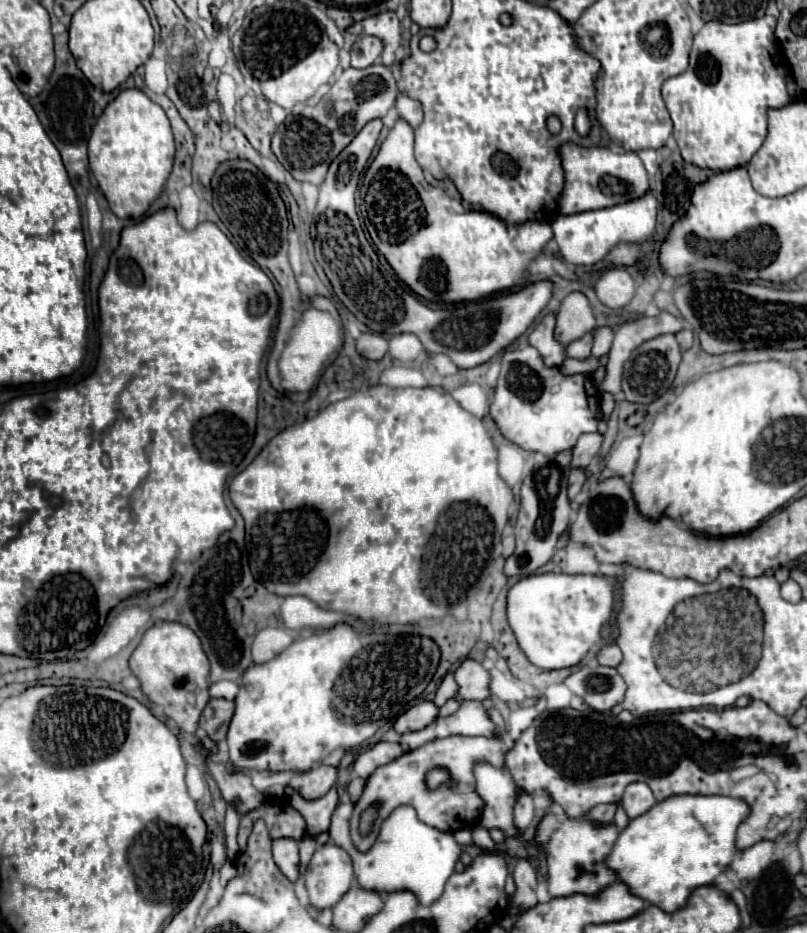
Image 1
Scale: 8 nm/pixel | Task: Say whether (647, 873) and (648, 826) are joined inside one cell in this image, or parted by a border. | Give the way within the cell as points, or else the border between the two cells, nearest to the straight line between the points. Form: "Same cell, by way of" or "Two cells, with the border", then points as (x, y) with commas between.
Same cell, by way of (646, 845)

